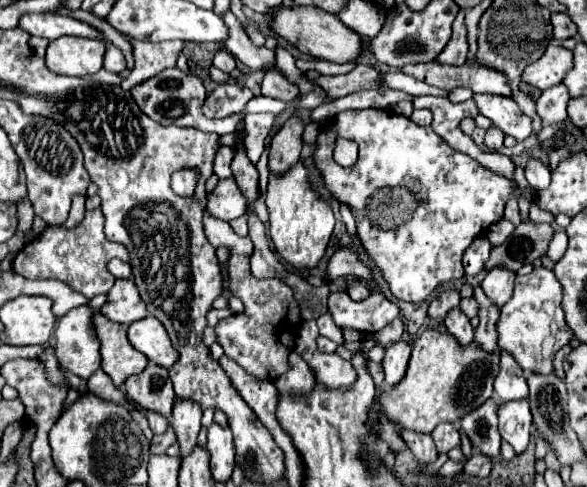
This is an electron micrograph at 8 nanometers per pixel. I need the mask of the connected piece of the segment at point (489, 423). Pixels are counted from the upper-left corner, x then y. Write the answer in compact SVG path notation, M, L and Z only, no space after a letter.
M487 400L479 410L473 410L461 420L461 430L469 436L475 452L489 456L493 462L499 458L501 436L497 432L497 402Z

